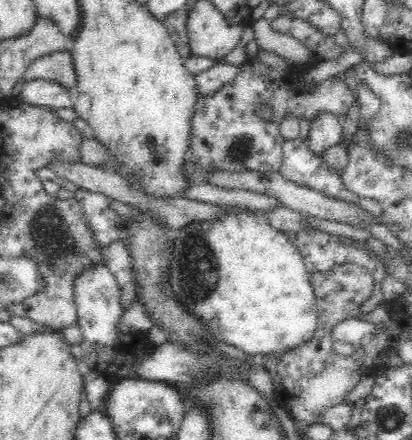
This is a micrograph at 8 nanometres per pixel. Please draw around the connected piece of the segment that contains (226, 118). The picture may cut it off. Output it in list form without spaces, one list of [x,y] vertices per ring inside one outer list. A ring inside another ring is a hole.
[[[257,56],[248,57],[240,67],[240,73],[231,82],[228,81],[212,95],[198,95],[194,115],[191,119],[192,137],[189,141],[188,161],[192,162],[194,168],[200,168],[200,172],[203,172],[204,168],[216,168],[216,170],[228,172],[278,171],[283,160],[282,144],[286,140],[280,135],[279,127],[281,119],[288,114],[294,114],[298,120],[299,117],[303,117],[311,122],[316,114],[328,112],[328,114],[338,116],[338,120],[343,125],[346,117],[345,113],[354,101],[354,96],[348,89],[348,84],[344,82],[343,75],[327,78],[320,84],[308,84],[302,83],[300,77],[308,71],[310,64],[292,63],[287,68],[279,71],[268,68],[268,66],[258,61]],[[262,101],[271,103],[269,107],[273,109],[273,116],[267,122],[254,114],[256,105]]]

